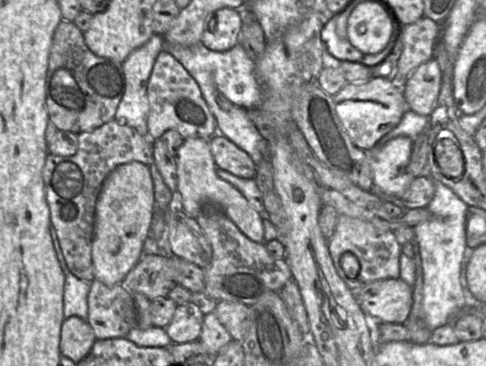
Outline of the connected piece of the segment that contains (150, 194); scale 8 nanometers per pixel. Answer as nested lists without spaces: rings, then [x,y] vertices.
[[[132,161],[129,163],[118,165],[114,170],[112,170],[107,175],[107,177],[104,179],[102,183],[95,207],[94,235],[92,241],[92,265],[95,279],[101,281],[106,285],[120,284],[124,281],[127,274],[133,269],[133,267],[144,254],[143,245],[146,238],[149,236],[153,214],[154,214],[154,186],[149,166],[138,161]]]

